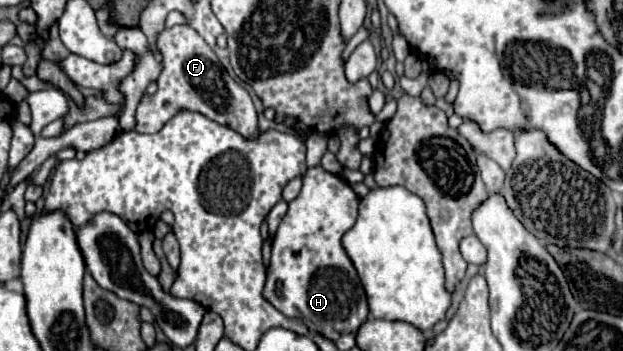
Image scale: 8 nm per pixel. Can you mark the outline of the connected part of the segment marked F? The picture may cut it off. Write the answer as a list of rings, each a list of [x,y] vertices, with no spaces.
[[[173,26],[163,30],[157,38],[157,48],[163,56],[163,72],[159,78],[159,90],[155,94],[145,94],[135,112],[135,130],[137,132],[159,132],[169,118],[179,110],[201,112],[203,116],[227,124],[239,134],[251,138],[259,132],[257,112],[251,102],[251,96],[241,86],[225,86],[221,76],[221,62],[207,42],[189,26]]]

